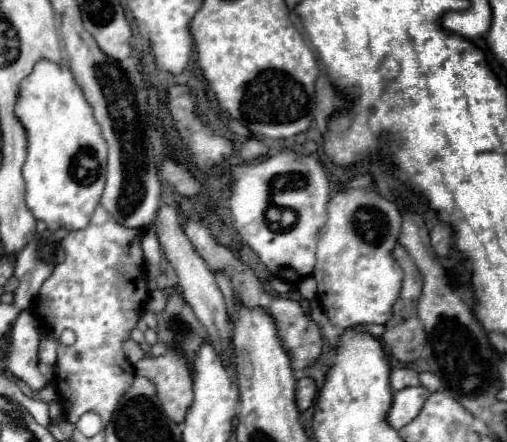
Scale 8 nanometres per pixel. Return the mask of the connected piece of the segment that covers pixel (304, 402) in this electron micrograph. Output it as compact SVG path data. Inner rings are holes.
M301 377L297 381L297 389L295 389L295 401L299 403L299 411L309 409L313 405L313 401L315 401L315 395L317 395L317 387L315 387L313 379Z

